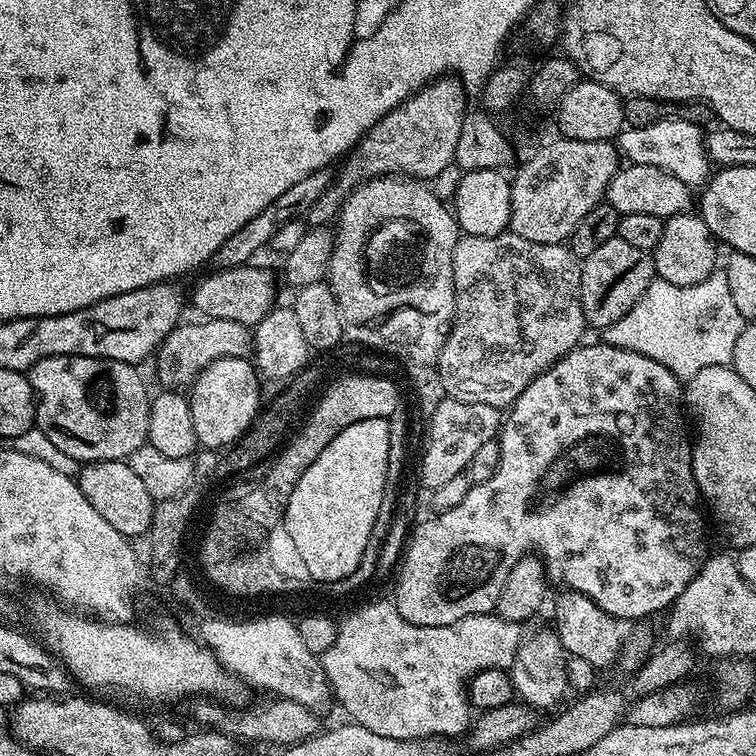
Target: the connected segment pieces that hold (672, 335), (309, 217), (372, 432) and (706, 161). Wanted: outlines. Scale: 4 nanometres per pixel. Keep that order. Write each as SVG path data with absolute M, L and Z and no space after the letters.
M714 271L705 281L692 286L671 285L662 279L654 279L646 286L646 294L634 302L630 314L622 314L614 326L599 329L601 341L610 346L618 346L626 350L634 350L638 354L646 354L646 358L654 358L666 366L680 379L687 382L698 374L698 370L706 370L706 366L731 365L734 345L728 344L728 316L716 316L716 277L719 271Z
M451 75L442 76L438 80L433 80L431 84L418 89L408 100L404 100L395 108L390 110L379 122L363 136L360 143L347 153L343 161L344 169L338 172L334 183L310 206L306 214L306 220L313 228L323 228L331 225L337 219L340 206L349 194L351 194L359 184L364 184L367 180L375 180L377 176L395 174L406 176L414 180L432 182L435 176L440 176L448 167L452 168L455 161L455 151L458 147L458 136L462 133L462 122L466 112L469 111L469 93L466 91L459 79Z
M366 418L362 422L354 422L354 426L346 426L346 430L342 430L342 434L338 434L334 442L330 442L330 446L326 446L326 450L319 454L305 473L292 484L282 528L287 539L294 542L294 548L307 560L308 568L312 568L314 578L321 585L339 585L341 580L358 570L363 550L370 542L383 494L390 484L387 476L390 448L391 426L388 420Z
M662 118L650 126L641 128L625 127L618 137L618 151L629 164L658 166L658 170L666 170L666 174L682 178L682 182L689 186L703 186L710 179L710 159L706 151L706 136L701 125L691 124L679 118Z

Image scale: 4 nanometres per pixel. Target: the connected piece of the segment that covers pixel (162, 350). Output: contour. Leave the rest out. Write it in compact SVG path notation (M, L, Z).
M207 318L201 319L199 322L201 324L181 323L156 349L154 353L156 376L168 387L165 389L179 389L176 388L179 384L191 385L192 381L200 375L201 370L216 360L227 356L248 358L253 355L253 329L249 325L242 322Z

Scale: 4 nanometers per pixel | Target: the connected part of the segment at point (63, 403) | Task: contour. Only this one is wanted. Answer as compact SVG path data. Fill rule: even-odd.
M55 356L54 358L42 358L33 368L28 369L26 375L32 384L32 395L36 398L36 423L35 427L42 430L46 437L54 442L65 454L70 454L81 462L98 461L98 460L123 460L127 461L134 450L138 450L142 445L148 443L148 427L150 426L150 392L144 389L144 380L136 373L137 369L126 362L117 360L107 360L106 358L90 358L89 356Z

